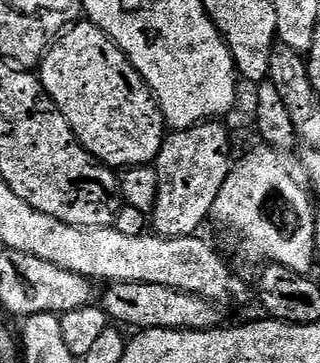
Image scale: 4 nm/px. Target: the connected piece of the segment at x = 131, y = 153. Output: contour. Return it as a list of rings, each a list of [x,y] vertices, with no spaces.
[[[86,20],[76,22],[48,50],[37,67],[37,73],[45,92],[55,101],[61,116],[65,116],[79,143],[98,162],[112,168],[130,168],[156,161],[165,139],[165,123],[163,113],[159,111],[159,101],[151,93],[146,80],[135,71],[134,64],[123,55],[117,43],[101,27]]]

